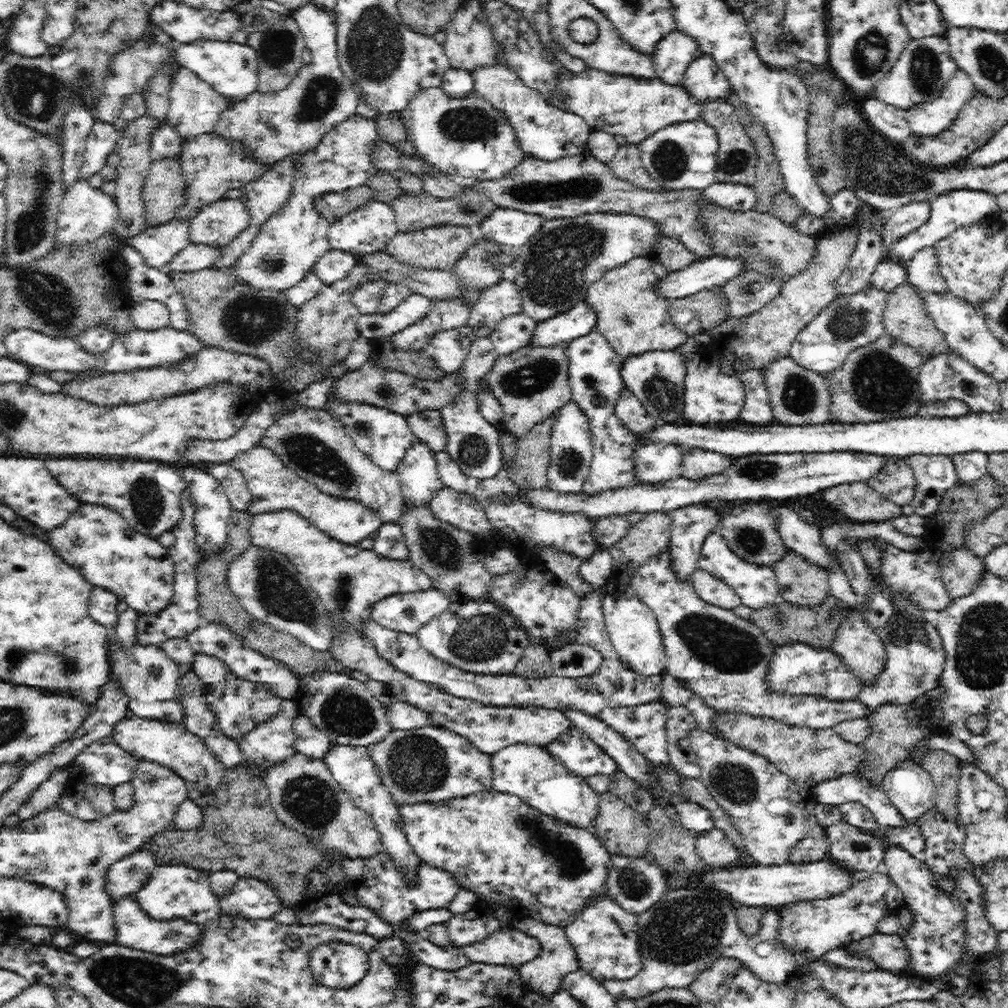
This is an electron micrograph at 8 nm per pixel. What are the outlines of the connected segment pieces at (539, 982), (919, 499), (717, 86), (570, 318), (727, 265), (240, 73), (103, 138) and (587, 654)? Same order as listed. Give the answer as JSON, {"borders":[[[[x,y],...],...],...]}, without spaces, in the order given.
{"borders":[[[[516,917],[512,919],[509,927],[521,930],[528,936],[537,938],[538,942],[540,942],[541,949],[538,956],[530,962],[521,964],[518,969],[520,973],[522,973],[522,977],[524,977],[524,981],[530,983],[536,991],[543,992],[543,994],[547,994],[548,996],[554,995],[559,988],[560,980],[564,978],[566,974],[570,974],[570,972],[574,972],[578,969],[576,953],[573,952],[572,943],[570,943],[568,937],[565,935],[565,929],[528,917]]],[[[912,454],[907,458],[916,479],[915,497],[909,503],[917,516],[935,514],[944,494],[959,482],[952,458],[946,454]]],[[[702,54],[687,66],[681,84],[691,97],[699,102],[726,100],[732,91],[731,84],[720,70],[718,63]]],[[[581,301],[567,312],[540,321],[529,340],[529,346],[567,344],[576,337],[595,330],[596,313]]],[[[706,257],[687,269],[668,273],[654,287],[657,294],[670,302],[676,299],[685,300],[694,294],[719,288],[744,272],[746,269],[740,260]]],[[[197,39],[194,43],[177,44],[174,56],[178,66],[195,72],[229,100],[240,101],[257,90],[259,84],[257,54],[247,44]]],[[[97,121],[92,125],[86,139],[84,162],[80,169],[80,180],[88,180],[96,172],[100,172],[107,164],[106,158],[116,152],[117,140],[121,138],[121,130],[114,128],[112,123]]],[[[572,642],[550,652],[552,674],[564,678],[590,677],[603,664],[602,651],[589,644]]]]}

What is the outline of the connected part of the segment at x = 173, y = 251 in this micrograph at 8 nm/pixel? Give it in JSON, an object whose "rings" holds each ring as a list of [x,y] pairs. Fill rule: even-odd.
{"rings":[[[176,218],[163,225],[146,226],[126,242],[137,250],[146,266],[156,269],[168,265],[178,252],[193,244],[189,238],[189,221]]]}

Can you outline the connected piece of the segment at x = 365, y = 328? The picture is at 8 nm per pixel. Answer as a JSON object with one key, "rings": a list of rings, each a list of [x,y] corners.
{"rings":[[[413,293],[399,306],[396,306],[392,312],[388,312],[384,316],[379,316],[376,313],[361,315],[357,320],[359,334],[370,340],[396,334],[424,318],[430,312],[433,302],[432,299]]]}

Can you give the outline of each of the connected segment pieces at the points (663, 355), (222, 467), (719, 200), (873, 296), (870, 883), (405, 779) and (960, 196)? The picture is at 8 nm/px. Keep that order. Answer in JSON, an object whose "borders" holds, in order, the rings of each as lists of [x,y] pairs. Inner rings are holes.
{"borders":[[[[706,332],[687,338],[678,349],[671,351],[652,351],[642,356],[623,358],[620,377],[624,386],[646,407],[647,411],[658,420],[666,423],[680,423],[684,415],[684,382],[687,377],[687,355],[702,352],[702,346],[712,342]]],[[[226,462],[224,464],[213,464],[213,466],[207,468],[207,473],[224,485],[233,509],[247,511],[252,495],[240,470],[234,468],[231,462]]],[[[718,182],[701,191],[704,199],[728,210],[750,210],[757,201],[755,190],[750,185],[733,182]]],[[[872,286],[846,298],[837,297],[796,335],[790,357],[802,368],[826,375],[844,364],[853,350],[870,345],[885,333],[883,316],[886,309],[887,293]]],[[[872,873],[854,881],[841,894],[825,899],[809,899],[806,902],[792,902],[777,908],[781,922],[778,940],[789,952],[809,954],[818,959],[823,954],[861,940],[877,932],[876,927],[883,918],[897,916],[905,902],[905,894],[888,874]]],[[[434,724],[413,730],[392,730],[386,739],[367,747],[382,783],[398,805],[435,803],[494,790],[491,756],[478,751],[465,737]]],[[[953,190],[952,192],[939,194],[938,197],[930,197],[927,202],[931,205],[931,216],[928,217],[924,226],[910,232],[902,239],[896,240],[886,249],[886,258],[896,260],[907,265],[916,252],[930,246],[934,247],[936,242],[947,238],[952,232],[963,227],[971,226],[978,221],[984,221],[992,213],[998,213],[996,195],[980,190]]]]}

